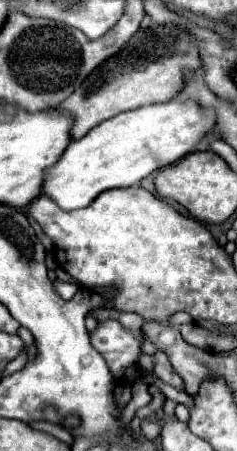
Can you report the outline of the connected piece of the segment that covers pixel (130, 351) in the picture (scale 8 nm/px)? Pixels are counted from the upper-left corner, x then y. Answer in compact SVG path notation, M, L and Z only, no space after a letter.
M116 320L100 322L96 332L90 334L92 346L104 356L110 372L118 380L128 366L136 366L136 358L140 354L142 340L134 338L128 330L120 326Z

